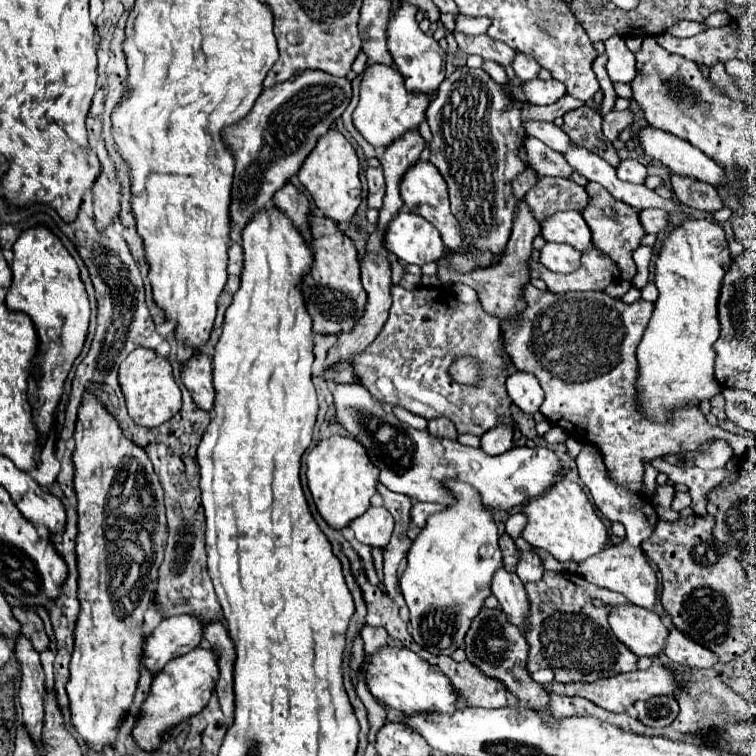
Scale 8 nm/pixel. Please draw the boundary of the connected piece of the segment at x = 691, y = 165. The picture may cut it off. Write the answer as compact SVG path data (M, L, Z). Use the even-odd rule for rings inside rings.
M653 127L641 129L637 133L637 139L643 151L649 157L661 161L665 167L669 167L671 173L707 181L709 185L725 183L723 169L711 157L707 157L703 151L695 149L691 143L683 139Z

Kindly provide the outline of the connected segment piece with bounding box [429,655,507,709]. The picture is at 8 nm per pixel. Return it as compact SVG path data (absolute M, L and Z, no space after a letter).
M439 655L439 657L431 657L429 663L439 667L441 673L449 677L455 693L461 697L463 707L497 709L507 705L507 689L503 687L503 683L485 677L469 661L457 663L451 657Z

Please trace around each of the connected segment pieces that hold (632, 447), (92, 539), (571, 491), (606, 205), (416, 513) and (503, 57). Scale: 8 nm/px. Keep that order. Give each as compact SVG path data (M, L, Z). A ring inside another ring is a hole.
M527 283L523 289L523 301L527 303L527 307L517 317L509 321L501 321L505 353L511 357L515 369L535 375L539 385L543 387L545 391L545 401L541 405L543 417L551 421L553 425L559 425L573 439L579 439L579 441L585 441L597 447L615 483L631 491L647 495L641 483L645 461L667 457L667 455L677 455L681 451L699 451L703 443L709 443L713 439L724 439L733 449L735 456L742 456L755 446L755 441L750 437L731 435L721 427L709 425L705 415L699 409L699 403L683 405L683 409L671 411L671 417L667 423L655 423L651 419L645 419L645 415L641 413L637 405L635 349L651 319L653 303L639 299L637 303L627 305L623 303L623 299L609 297L603 291L599 293L595 291L551 293L551 291L539 291L531 283Z
M85 395L83 397L83 405L79 407L79 417L77 417L77 427L75 427L75 451L73 451L73 465L75 465L75 495L77 495L77 571L79 571L79 603L81 603L81 611L75 623L75 649L73 649L73 657L71 657L71 677L67 683L67 695L71 701L71 723L77 729L77 733L87 741L89 747L93 747L93 751L103 753L105 747L109 743L113 743L117 739L117 727L125 717L125 711L131 707L133 703L133 695L137 689L137 681L139 681L139 673L141 673L141 645L143 645L143 633L141 633L141 625L143 625L143 613L149 609L151 605L151 595L155 591L157 585L157 569L163 561L163 551L165 551L165 543L167 543L167 521L165 521L165 505L163 505L163 487L159 483L159 477L153 471L153 465L147 457L147 453L135 445L131 439L127 439L121 429L117 429L117 421L109 415L109 411L93 397L93 395Z
M557 479L547 493L541 497L535 497L529 501L529 505L523 505L521 513L527 517L527 525L521 531L521 537L539 549L545 549L551 553L557 561L585 561L587 557L599 553L607 541L607 527L603 521L595 515L595 509L585 495L585 491L569 481L569 479Z
M589 183L587 185L587 193L589 193L589 205L583 211L583 219L585 219L585 223L589 225L589 229L593 233L593 247L597 247L603 253L611 255L611 259L621 269L621 277L631 281L635 277L635 273L637 273L637 267L635 267L635 263L631 259L631 253L639 247L641 237L645 235L645 231L641 229L641 223L639 223L639 211L629 207L629 205L625 205L623 201L613 199L597 183Z
M413 503L413 507L411 507L411 521L417 527L423 527L425 525L425 519L431 513L437 513L441 509L445 509L445 505L439 505L439 503Z
M453 31L453 37L455 37L459 49L467 55L479 55L483 59L491 59L491 61L501 63L501 65L511 65L511 61L513 61L515 51L509 49L505 43L491 39L489 35L473 37L473 35Z

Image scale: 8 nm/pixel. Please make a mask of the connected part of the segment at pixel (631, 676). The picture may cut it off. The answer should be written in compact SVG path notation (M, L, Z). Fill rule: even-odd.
M653 663L647 671L633 671L633 673L619 673L619 675L613 675L613 677L607 677L607 679L599 679L599 681L593 681L593 683L557 683L557 681L551 681L547 685L543 685L543 689L551 695L571 695L571 697L583 697L583 699L589 699L591 703L599 705L601 709L607 709L611 713L623 713L625 709L629 709L633 705L633 701L639 701L639 699L649 699L649 697L655 697L655 695L673 695L673 693L679 693L679 685L675 681L675 675Z

